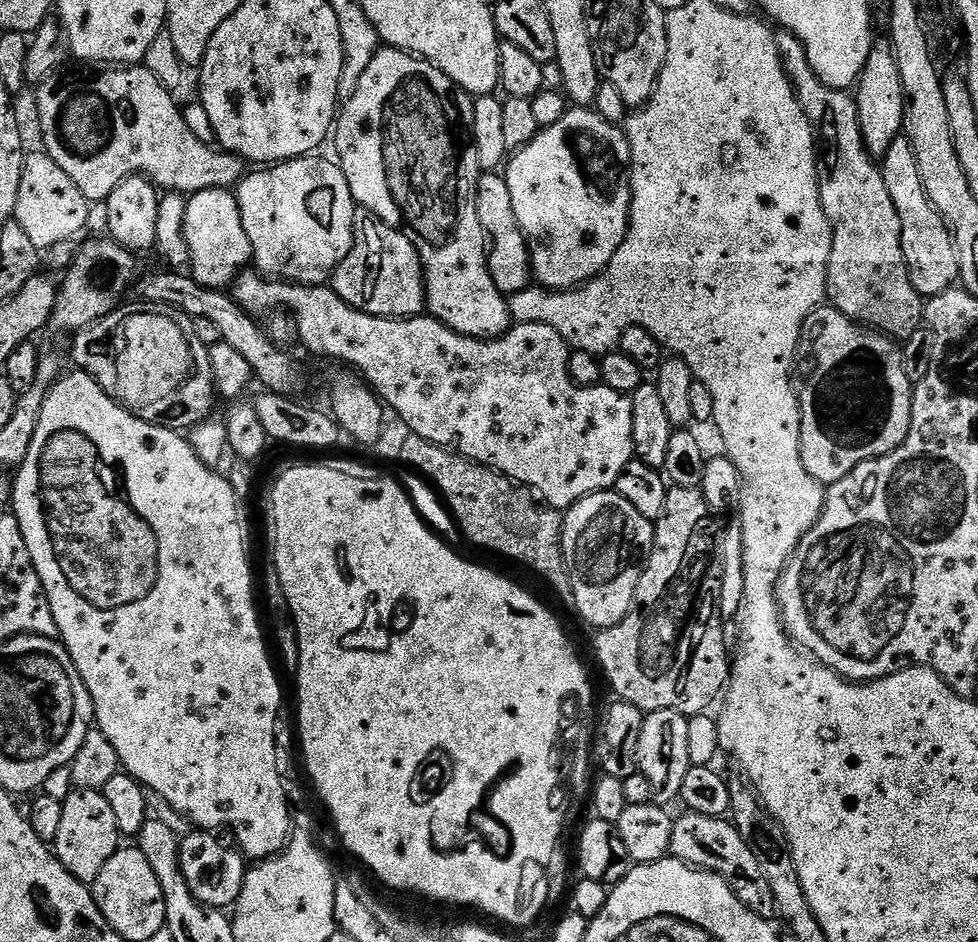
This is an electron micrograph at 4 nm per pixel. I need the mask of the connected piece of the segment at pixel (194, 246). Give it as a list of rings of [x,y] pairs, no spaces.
[[[211,188],[193,193],[184,219],[185,244],[190,252],[189,271],[206,288],[229,287],[252,260],[252,243],[242,224],[241,208],[235,193],[227,188]]]

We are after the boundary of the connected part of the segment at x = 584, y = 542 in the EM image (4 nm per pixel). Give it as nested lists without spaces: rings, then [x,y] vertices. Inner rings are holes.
[[[614,490],[595,492],[582,498],[574,507],[567,509],[563,517],[564,529],[560,545],[574,590],[574,611],[592,627],[592,630],[613,628],[615,624],[622,622],[622,618],[626,618],[634,602],[636,587],[641,574],[644,573],[644,565],[648,562],[648,555],[652,553],[652,543],[656,537],[655,523],[642,518],[642,514],[638,514],[638,510],[634,510],[634,506],[630,506],[630,502],[626,502],[626,498],[622,498]]]

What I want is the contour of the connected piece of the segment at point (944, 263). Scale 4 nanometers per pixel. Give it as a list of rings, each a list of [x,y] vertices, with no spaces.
[[[901,134],[879,161],[879,165],[882,182],[886,182],[886,190],[890,190],[890,198],[894,198],[894,206],[902,222],[902,254],[910,282],[921,298],[942,294],[960,279],[956,241],[952,239],[944,220],[922,186],[922,174],[918,174],[914,146],[910,146],[908,139]]]

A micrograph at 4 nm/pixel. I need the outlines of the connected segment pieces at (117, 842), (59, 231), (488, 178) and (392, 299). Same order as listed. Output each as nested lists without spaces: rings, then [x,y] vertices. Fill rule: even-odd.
[[[76,788],[63,802],[62,823],[58,825],[58,838],[54,845],[55,854],[62,862],[62,866],[66,866],[66,870],[70,870],[70,874],[74,874],[74,878],[91,886],[98,878],[98,874],[102,874],[102,866],[106,866],[106,862],[110,862],[110,858],[114,858],[114,854],[122,847],[118,822],[114,818],[110,802],[106,802],[103,791],[95,792],[85,788]]]
[[[43,151],[25,155],[22,170],[22,186],[18,186],[18,202],[14,219],[26,230],[30,242],[41,250],[52,248],[71,236],[76,236],[88,224],[90,202],[78,190],[74,178],[62,170]]]
[[[481,175],[476,205],[482,218],[482,226],[490,237],[488,269],[490,278],[494,278],[494,286],[498,286],[498,290],[504,293],[505,297],[526,290],[534,280],[530,241],[525,236],[523,228],[520,227],[516,212],[512,208],[510,186],[504,180],[503,175]]]
[[[383,222],[363,225],[350,254],[336,267],[330,287],[350,306],[371,316],[407,318],[425,311],[424,267],[418,250],[397,228]]]

